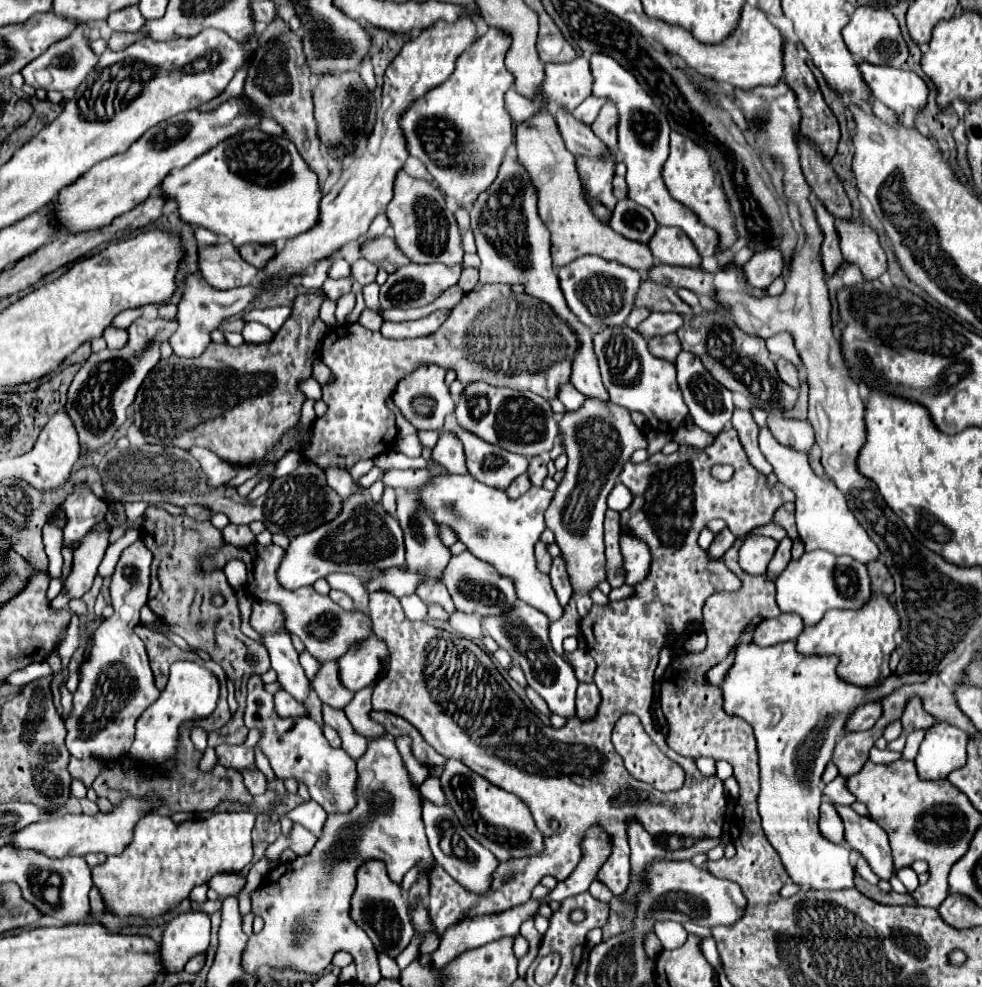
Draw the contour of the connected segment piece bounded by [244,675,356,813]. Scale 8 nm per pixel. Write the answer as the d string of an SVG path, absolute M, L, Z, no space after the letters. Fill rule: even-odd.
M252 675L248 679L248 701L246 701L246 711L244 711L244 723L248 729L258 729L260 731L260 741L258 747L260 751L266 755L266 759L270 761L270 767L276 775L276 779L286 781L286 779L296 779L298 783L304 783L310 791L310 797L320 803L326 813L346 813L356 805L356 797L354 797L354 785L356 785L356 761L340 747L334 749L324 733L322 727L310 719L310 717L280 717L276 713L274 707L274 695L270 695L264 689L264 681L260 675Z

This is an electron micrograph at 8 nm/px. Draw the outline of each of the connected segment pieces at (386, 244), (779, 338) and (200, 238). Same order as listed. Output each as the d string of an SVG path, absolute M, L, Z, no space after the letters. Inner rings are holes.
M386 235L368 239L360 247L360 255L378 265L378 269L384 269L386 273L394 273L396 269L410 263L410 259L400 251L400 247L396 247L396 241Z
M778 333L774 337L766 339L766 347L772 355L776 357L786 357L790 359L794 365L800 365L800 355L794 347L794 337L790 333Z
M200 227L194 229L194 237L196 237L196 241L198 241L200 245L214 245L214 243L218 241L218 237L216 237L212 231L200 229Z

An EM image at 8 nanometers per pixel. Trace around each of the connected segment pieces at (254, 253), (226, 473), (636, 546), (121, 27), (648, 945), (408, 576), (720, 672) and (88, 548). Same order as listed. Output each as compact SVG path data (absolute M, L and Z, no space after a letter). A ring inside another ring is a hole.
M248 243L248 245L240 247L238 251L240 251L240 255L242 255L242 259L244 259L244 261L252 263L256 269L262 269L262 267L264 267L264 263L266 263L268 259L272 259L272 257L274 257L276 247L252 247L252 245Z
M192 447L190 453L198 459L198 463L204 467L204 473L208 475L208 483L212 487L218 487L218 485L224 485L228 483L232 477L236 477L236 471L238 467L218 459L212 451L208 449L202 449L202 447Z
M620 535L622 555L624 555L624 567L626 567L626 583L636 585L640 579L648 577L648 567L652 565L648 545L640 543L638 539L632 539L632 535Z
M128 7L122 11L116 11L108 17L108 27L112 31L120 31L120 33L136 33L144 27L146 19L140 15L138 7Z
M648 933L648 935L646 935L646 939L644 939L644 949L646 949L646 953L648 953L650 959L656 959L658 953L662 951L662 945L660 945L660 941L658 941L658 937L656 937L654 933Z
M392 567L392 569L386 569L382 573L382 577L376 577L376 579L370 579L366 583L368 591L376 591L376 589L384 589L396 597L404 597L404 595L410 595L416 591L416 585L422 577L410 569L400 569L400 567Z
M730 652L728 656L714 667L708 671L706 679L708 683L716 686L720 686L724 680L725 675L727 674L729 668L732 666L735 659L736 652Z
M106 521L94 525L88 535L84 535L80 547L74 551L74 565L64 581L64 591L54 597L52 607L62 609L68 605L70 599L82 597L92 587L92 581L98 573L98 565L108 547L108 535L110 525Z

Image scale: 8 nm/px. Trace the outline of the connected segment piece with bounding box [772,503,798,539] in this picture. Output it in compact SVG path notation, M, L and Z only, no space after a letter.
M784 503L784 507L776 509L776 515L772 517L772 523L784 527L790 539L798 537L796 523L794 523L794 503Z

